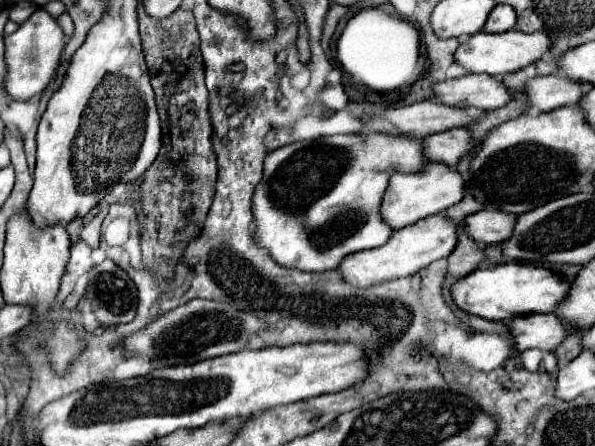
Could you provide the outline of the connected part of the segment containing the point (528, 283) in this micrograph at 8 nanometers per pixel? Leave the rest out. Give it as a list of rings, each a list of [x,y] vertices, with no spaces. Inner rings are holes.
[[[508,262],[508,264],[498,264],[492,268],[478,268],[470,272],[468,276],[460,278],[456,284],[450,288],[450,296],[456,304],[456,308],[486,318],[486,320],[510,320],[512,316],[522,316],[522,314],[542,314],[542,312],[552,312],[556,310],[558,302],[562,300],[564,294],[570,290],[570,280],[562,278],[548,268],[542,266],[532,266],[532,264],[518,264],[518,262]]]

